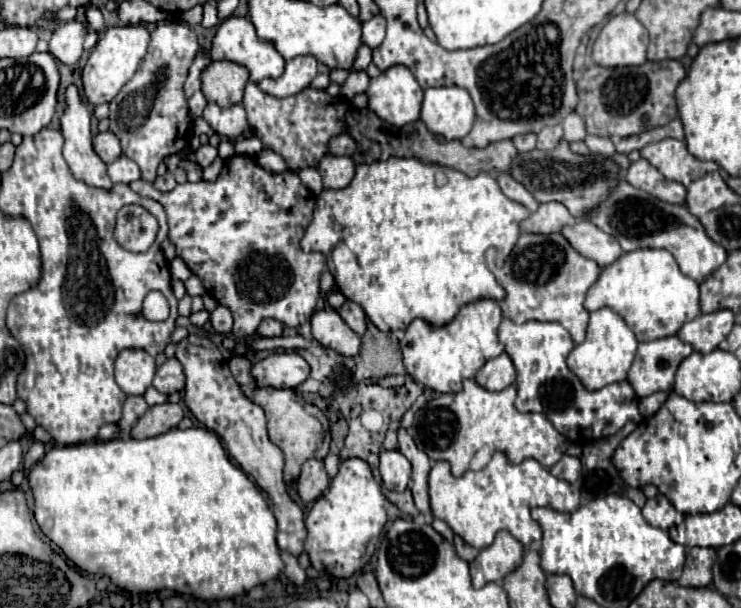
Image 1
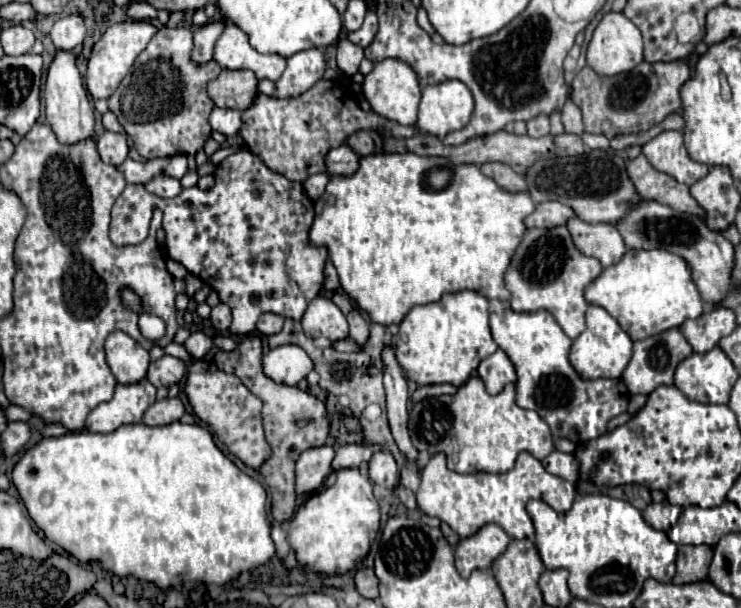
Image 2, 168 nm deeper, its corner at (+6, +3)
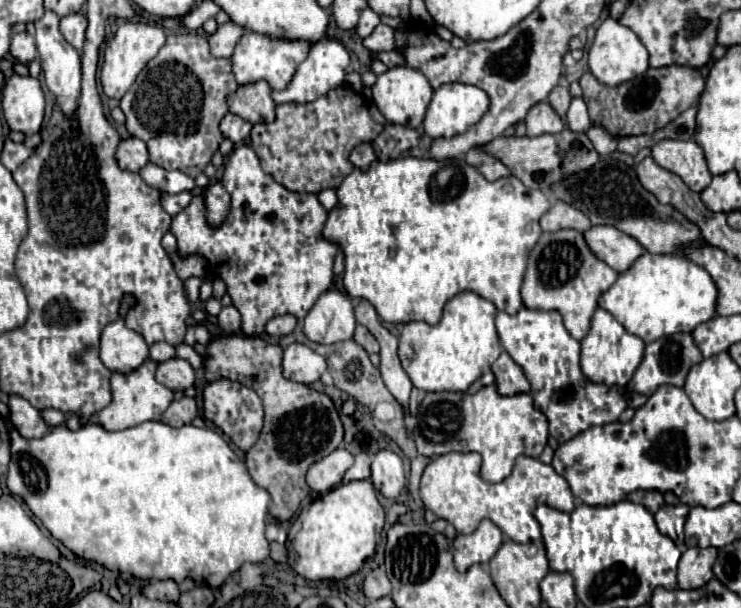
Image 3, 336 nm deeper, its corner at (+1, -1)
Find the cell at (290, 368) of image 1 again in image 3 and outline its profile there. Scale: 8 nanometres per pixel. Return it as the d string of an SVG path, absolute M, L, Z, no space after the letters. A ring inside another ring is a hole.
M291 344L283 350L283 376L289 380L311 384L317 382L325 370L325 358L315 354L305 344Z

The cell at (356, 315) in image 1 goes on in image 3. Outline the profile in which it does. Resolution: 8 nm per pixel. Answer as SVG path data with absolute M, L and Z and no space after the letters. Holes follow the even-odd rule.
M357 326L355 330L355 338L353 338L359 346L363 346L367 352L379 352L379 344L373 338L373 334L365 328L365 326Z

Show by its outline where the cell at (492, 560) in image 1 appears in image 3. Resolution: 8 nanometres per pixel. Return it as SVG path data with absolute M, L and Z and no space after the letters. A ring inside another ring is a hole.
M483 520L473 534L459 534L453 540L455 568L459 572L467 572L467 568L471 568L473 564L489 562L501 548L501 544L503 532L491 520Z

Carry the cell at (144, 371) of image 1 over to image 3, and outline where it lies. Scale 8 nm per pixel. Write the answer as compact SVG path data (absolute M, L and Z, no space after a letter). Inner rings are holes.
M123 320L111 322L101 332L101 362L111 372L133 372L149 358L143 336L129 330Z

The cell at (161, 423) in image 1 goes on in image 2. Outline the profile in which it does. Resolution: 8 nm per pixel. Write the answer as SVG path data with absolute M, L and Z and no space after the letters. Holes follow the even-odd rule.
M166 398L160 402L154 402L146 414L144 414L144 424L148 426L160 426L160 424L172 424L180 420L184 414L184 404L180 398Z

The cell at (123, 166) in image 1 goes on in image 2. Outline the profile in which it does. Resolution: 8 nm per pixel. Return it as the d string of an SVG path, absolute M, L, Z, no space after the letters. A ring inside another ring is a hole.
M128 158L118 168L124 172L126 182L130 182L130 184L146 184L154 176L164 174L166 164L168 164L168 158L154 158L154 160L148 160L148 162L136 162L136 160Z

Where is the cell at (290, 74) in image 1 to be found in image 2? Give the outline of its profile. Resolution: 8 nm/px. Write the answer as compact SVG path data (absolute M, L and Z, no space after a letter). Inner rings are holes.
M310 48L288 58L286 70L278 80L260 80L258 92L274 98L292 98L310 90L322 80L326 70L326 58L320 48Z

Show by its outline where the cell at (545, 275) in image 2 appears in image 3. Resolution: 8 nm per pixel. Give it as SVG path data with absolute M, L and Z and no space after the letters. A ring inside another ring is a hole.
M559 230L541 234L533 246L521 284L523 304L531 310L557 310L563 316L567 332L581 340L589 332L591 316L597 310L597 298L617 280L617 272L599 260L583 240L579 230Z

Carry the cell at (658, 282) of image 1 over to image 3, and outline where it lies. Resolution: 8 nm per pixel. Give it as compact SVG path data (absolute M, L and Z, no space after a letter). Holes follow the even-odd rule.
M649 252L639 256L639 260L635 260L635 264L627 272L621 272L617 282L599 298L599 306L611 312L615 320L619 320L627 328L627 332L639 336L645 344L675 332L693 332L697 324L707 322L715 316L715 302L717 302L717 288L705 268L679 254L663 256Z

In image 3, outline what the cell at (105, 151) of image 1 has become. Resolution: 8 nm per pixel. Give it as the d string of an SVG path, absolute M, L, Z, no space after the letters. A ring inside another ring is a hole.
M125 138L119 142L119 148L115 152L115 160L119 164L119 168L129 170L129 172L139 172L147 162L147 146L143 140L139 138Z

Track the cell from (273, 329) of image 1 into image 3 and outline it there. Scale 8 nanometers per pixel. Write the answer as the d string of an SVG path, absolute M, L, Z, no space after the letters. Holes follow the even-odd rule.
M285 314L285 316L275 316L267 322L267 334L269 336L287 336L297 324L297 318L291 316L291 314Z

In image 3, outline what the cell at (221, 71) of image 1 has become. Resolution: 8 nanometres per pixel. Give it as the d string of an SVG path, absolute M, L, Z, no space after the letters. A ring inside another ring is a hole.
M265 80L241 84L227 96L227 106L231 114L237 114L251 124L271 122L275 118L275 102L271 100L271 88Z

